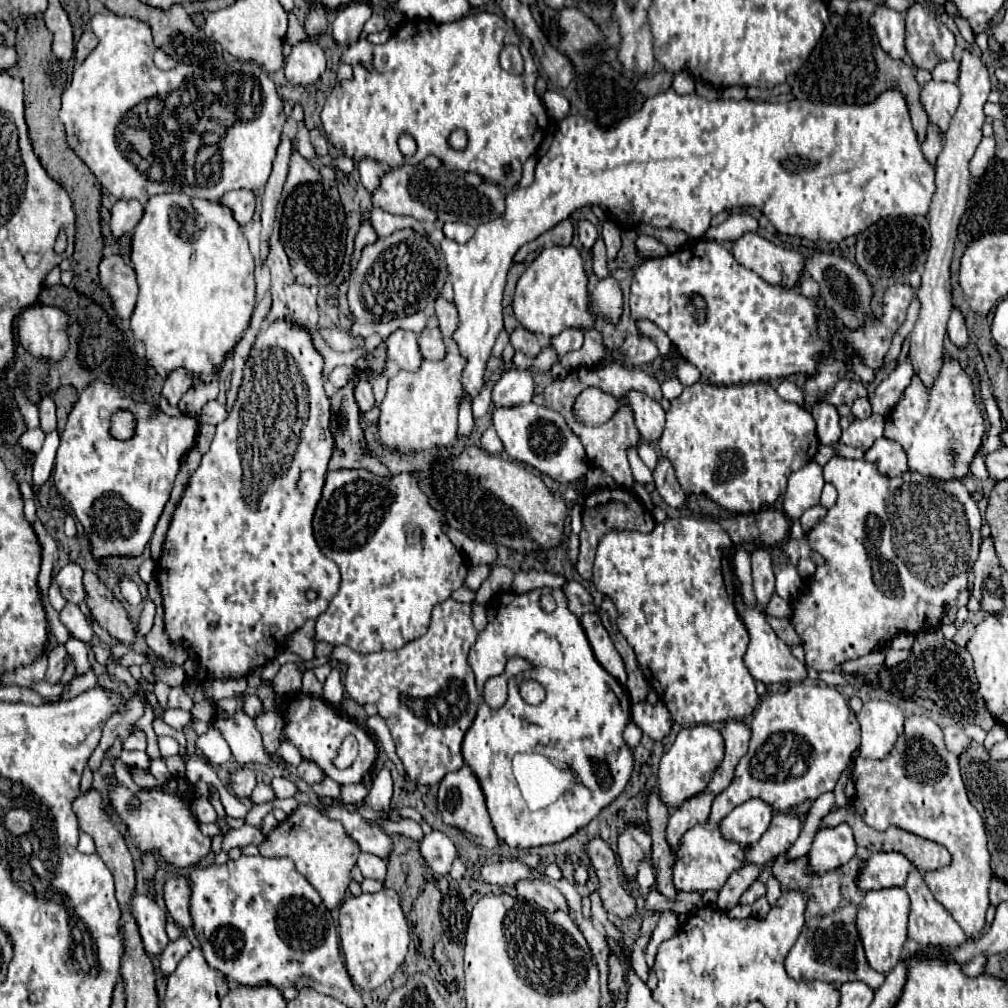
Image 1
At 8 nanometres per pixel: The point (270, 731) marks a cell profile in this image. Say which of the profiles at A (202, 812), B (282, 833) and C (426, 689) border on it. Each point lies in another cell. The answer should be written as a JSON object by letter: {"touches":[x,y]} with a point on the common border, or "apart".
{"A":"apart","B":"apart","C":"apart"}

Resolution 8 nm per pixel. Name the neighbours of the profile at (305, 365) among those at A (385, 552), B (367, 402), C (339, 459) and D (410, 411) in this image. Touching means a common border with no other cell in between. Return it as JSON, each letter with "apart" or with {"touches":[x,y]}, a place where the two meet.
{"A":{"touches":[322,551]},"B":"apart","C":{"touches":[332,433]},"D":"apart"}

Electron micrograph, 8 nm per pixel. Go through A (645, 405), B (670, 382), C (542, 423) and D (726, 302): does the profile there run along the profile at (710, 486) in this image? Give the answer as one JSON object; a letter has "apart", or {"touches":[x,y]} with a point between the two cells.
{"A":{"touches":[663,425]},"B":{"touches":[678,395]},"C":"apart","D":{"touches":[736,384]}}

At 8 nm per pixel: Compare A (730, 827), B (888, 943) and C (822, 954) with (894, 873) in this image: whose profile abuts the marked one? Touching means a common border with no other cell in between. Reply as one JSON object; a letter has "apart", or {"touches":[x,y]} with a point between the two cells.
{"A":"apart","B":{"touches":[883,887]},"C":{"touches":[856,876]}}

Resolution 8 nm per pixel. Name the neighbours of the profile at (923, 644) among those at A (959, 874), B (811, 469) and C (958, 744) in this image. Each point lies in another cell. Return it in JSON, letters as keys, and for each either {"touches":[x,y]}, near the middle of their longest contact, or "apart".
{"A":{"touches":[927,713]},"B":"apart","C":{"touches":[957,723]}}

